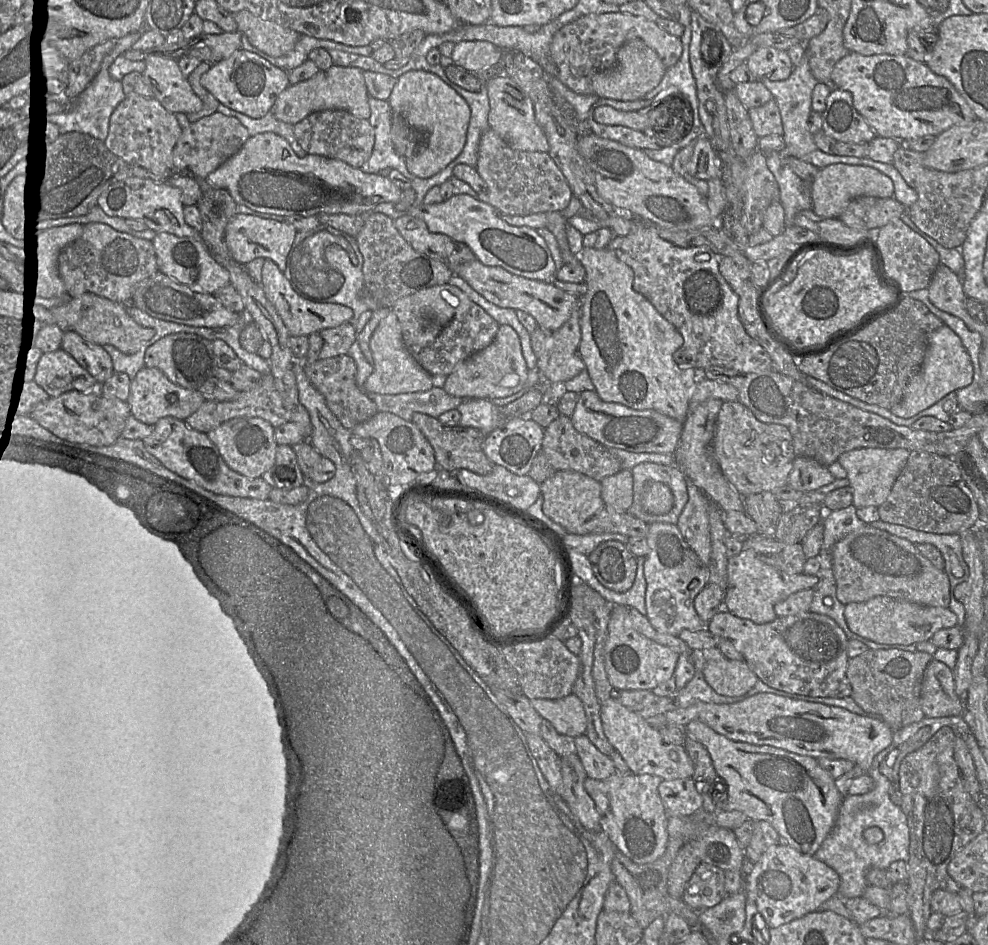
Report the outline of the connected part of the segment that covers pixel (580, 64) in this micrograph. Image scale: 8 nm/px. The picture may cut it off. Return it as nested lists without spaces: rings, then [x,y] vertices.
[[[622,12],[589,14],[562,27],[552,39],[550,54],[557,67],[558,79],[577,94],[593,94],[592,76],[613,67],[619,49],[633,39],[641,39],[653,49],[666,68],[673,66],[683,51],[680,37],[667,33],[642,16]]]

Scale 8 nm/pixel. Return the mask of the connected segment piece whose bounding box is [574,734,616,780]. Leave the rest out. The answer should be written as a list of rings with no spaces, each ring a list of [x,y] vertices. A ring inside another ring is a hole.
[[[586,735],[576,737],[574,742],[576,754],[585,769],[587,777],[602,780],[616,772],[612,760],[600,752]]]

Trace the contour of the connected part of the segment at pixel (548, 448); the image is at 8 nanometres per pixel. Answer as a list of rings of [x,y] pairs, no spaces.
[[[560,414],[544,429],[541,452],[545,454],[555,471],[575,471],[600,482],[605,477],[615,475],[622,470],[619,460],[609,449],[616,448],[608,448],[578,432],[571,418]]]

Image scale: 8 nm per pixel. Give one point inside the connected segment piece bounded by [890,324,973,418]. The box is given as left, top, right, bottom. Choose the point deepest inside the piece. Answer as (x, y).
(946, 367)

